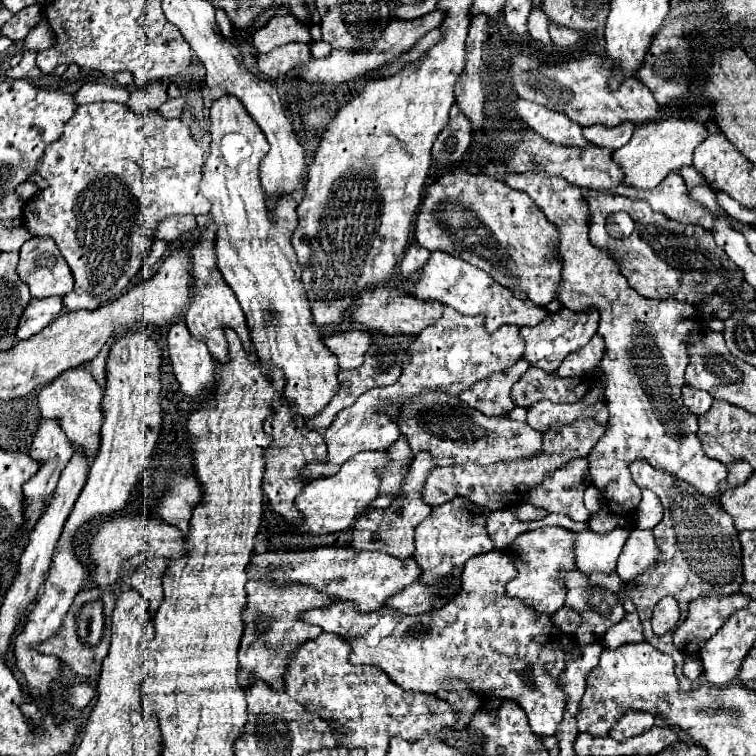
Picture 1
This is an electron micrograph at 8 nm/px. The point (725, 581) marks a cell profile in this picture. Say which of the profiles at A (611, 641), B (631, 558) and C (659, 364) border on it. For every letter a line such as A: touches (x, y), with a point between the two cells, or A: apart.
A: touches (641, 626)
B: touches (650, 567)
C: touches (669, 473)

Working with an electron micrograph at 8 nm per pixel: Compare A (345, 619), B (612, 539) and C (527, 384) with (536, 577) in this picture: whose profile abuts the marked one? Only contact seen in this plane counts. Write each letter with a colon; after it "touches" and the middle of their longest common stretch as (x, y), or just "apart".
A: touches (518, 597)
B: touches (574, 550)
C: apart

